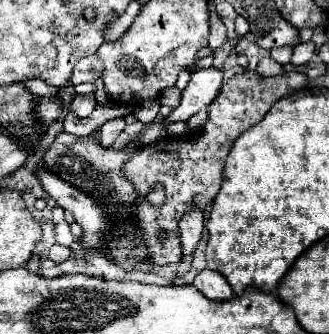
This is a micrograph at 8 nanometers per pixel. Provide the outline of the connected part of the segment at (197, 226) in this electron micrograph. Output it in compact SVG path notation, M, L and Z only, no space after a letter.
M192 207L186 211L186 215L180 221L180 245L182 245L182 261L178 267L178 275L184 275L194 259L196 245L204 231L204 211L198 207Z

